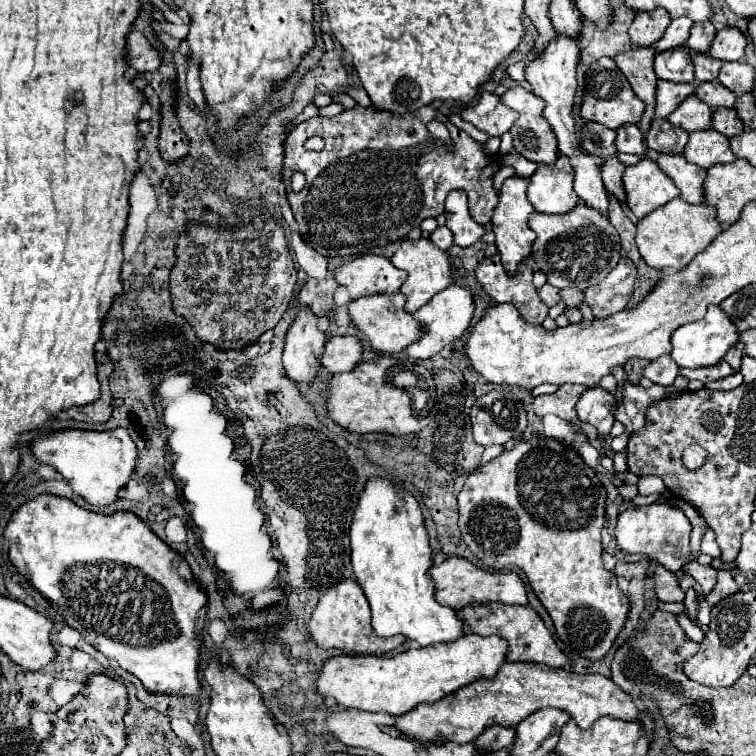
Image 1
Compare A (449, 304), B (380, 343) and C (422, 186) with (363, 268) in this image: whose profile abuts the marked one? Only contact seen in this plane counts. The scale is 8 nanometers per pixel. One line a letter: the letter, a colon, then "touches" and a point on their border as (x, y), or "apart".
A: apart
B: touches (376, 294)
C: touches (362, 254)

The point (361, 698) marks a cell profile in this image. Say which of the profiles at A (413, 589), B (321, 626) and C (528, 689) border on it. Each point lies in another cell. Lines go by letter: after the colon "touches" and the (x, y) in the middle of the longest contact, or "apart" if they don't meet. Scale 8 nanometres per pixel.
A: touches (444, 642)
B: touches (362, 655)
C: touches (452, 692)

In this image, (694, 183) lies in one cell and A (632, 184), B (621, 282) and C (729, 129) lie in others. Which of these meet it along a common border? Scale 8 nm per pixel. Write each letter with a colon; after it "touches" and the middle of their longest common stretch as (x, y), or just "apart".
A: touches (669, 177)
B: apart
C: apart

